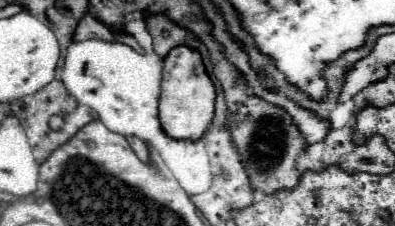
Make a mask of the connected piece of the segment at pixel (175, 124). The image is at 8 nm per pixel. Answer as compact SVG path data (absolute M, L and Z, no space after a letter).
M175 46L165 56L161 96L159 96L159 120L163 130L171 138L197 140L205 134L215 112L215 84L209 78L203 58L195 48Z

